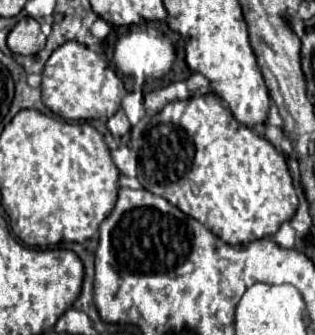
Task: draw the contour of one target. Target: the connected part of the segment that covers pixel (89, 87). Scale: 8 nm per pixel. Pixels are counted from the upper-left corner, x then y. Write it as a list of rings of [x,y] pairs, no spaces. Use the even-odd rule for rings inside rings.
[[[76,41],[60,45],[46,61],[42,73],[42,101],[48,109],[68,121],[112,117],[120,109],[120,101],[124,95],[126,89],[120,77],[108,67],[108,63]]]

